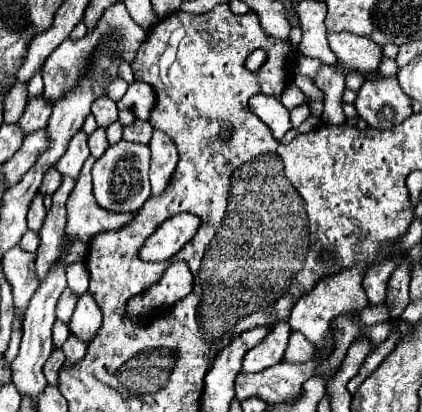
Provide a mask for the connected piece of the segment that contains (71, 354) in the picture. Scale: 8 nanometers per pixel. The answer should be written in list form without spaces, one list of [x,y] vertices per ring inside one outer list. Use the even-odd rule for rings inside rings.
[[[69,333],[67,341],[63,343],[63,353],[67,357],[65,361],[67,363],[77,363],[85,355],[85,351],[87,351],[87,341],[81,341],[79,337],[75,337],[73,333]]]

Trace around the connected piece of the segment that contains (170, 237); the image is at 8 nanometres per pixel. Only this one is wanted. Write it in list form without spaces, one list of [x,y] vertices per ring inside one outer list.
[[[179,213],[171,219],[167,219],[141,247],[141,259],[143,261],[167,261],[171,259],[185,243],[193,239],[201,225],[201,217],[193,213]]]

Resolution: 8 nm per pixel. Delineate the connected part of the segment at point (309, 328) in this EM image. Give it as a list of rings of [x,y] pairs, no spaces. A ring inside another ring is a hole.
[[[359,263],[359,265],[353,265],[351,269],[347,271],[341,271],[339,275],[331,275],[331,277],[325,277],[321,279],[313,291],[305,293],[293,307],[291,311],[291,319],[289,319],[289,325],[291,325],[291,331],[299,331],[303,333],[313,345],[317,347],[327,347],[331,345],[331,337],[329,337],[329,325],[335,317],[343,315],[343,313],[349,313],[355,309],[355,299],[359,299],[359,311],[369,305],[369,299],[361,287],[361,281],[363,281],[363,275],[367,271],[367,265],[365,263]]]

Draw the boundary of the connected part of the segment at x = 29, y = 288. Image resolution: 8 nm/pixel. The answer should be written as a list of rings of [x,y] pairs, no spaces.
[[[19,245],[9,249],[3,257],[3,271],[13,287],[15,311],[25,311],[29,299],[39,287],[39,279],[35,273],[35,257],[37,253],[27,253]]]

